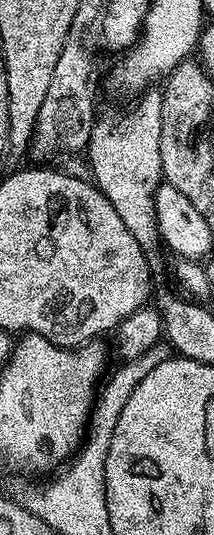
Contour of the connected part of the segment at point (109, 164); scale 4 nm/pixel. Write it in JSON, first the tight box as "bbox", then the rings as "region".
{"bbox":[86,91,165,282],"region":[[[159,91],[148,92],[132,112],[124,112],[113,120],[97,119],[92,125],[90,142],[86,149],[86,163],[91,179],[100,193],[118,210],[118,218],[126,222],[126,230],[138,242],[148,260],[153,281],[160,282],[164,276],[165,249],[162,247],[158,222],[156,221],[156,192],[162,183],[162,102]]]}

